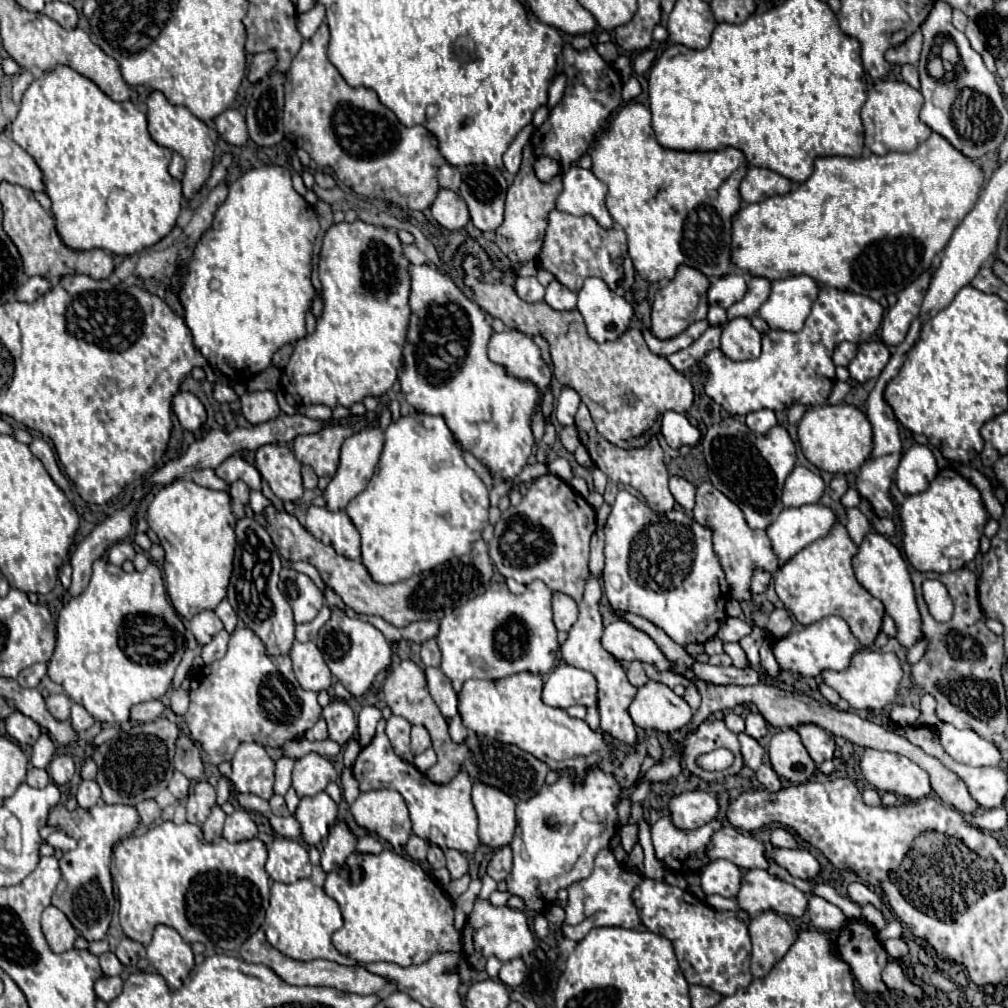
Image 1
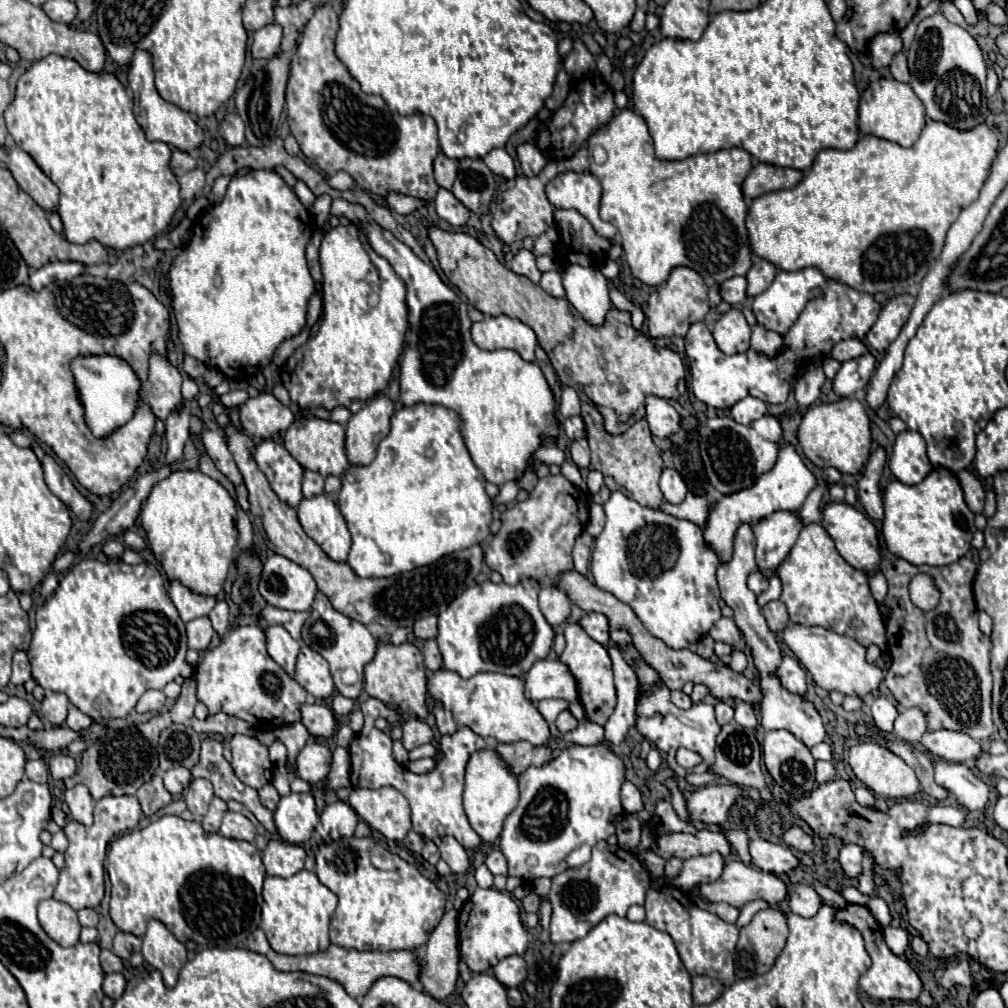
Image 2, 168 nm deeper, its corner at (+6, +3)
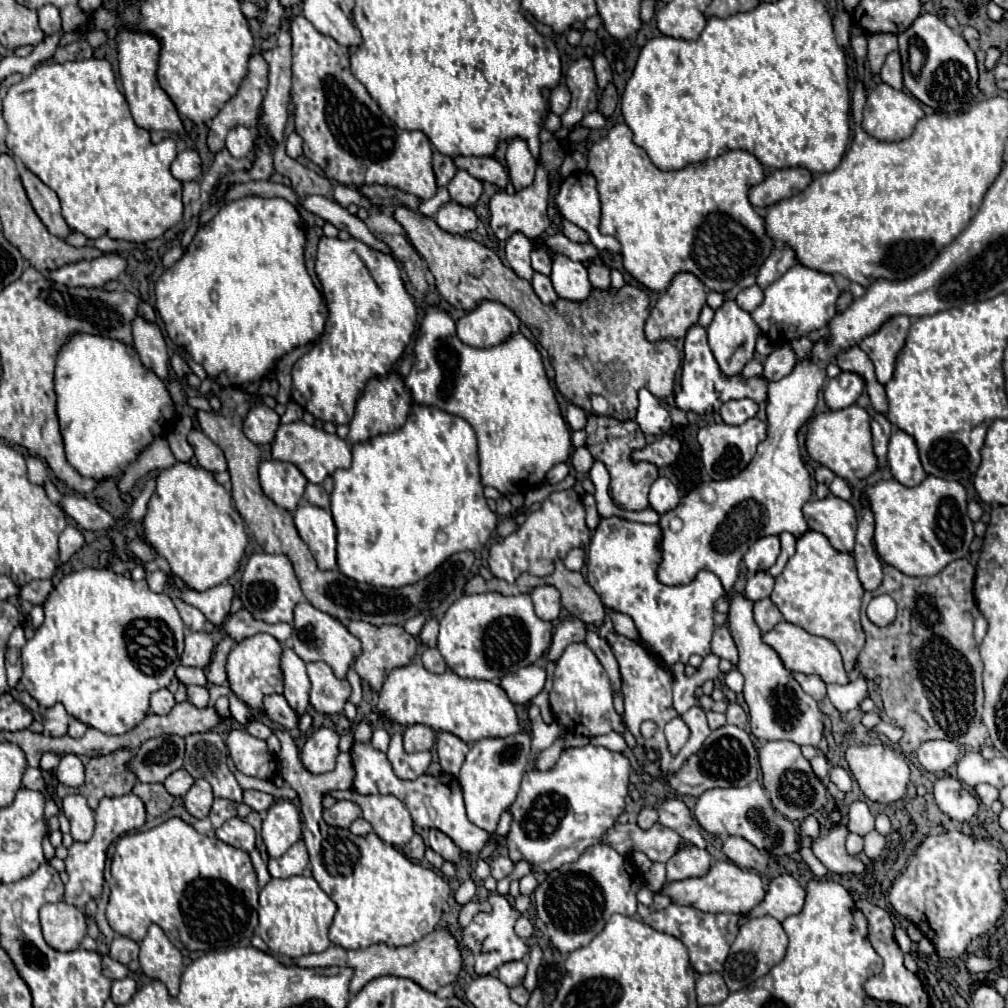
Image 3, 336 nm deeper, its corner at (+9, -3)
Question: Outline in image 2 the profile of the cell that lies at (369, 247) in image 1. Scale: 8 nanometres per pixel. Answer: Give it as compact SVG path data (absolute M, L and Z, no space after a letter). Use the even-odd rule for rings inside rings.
M354 224L336 226L326 232L320 246L320 266L324 284L324 322L314 338L300 346L282 367L280 378L288 390L291 402L300 408L326 408L336 406L348 408L352 400L366 402L372 396L388 388L392 368L404 346L404 336L408 330L408 306L404 282L396 276L394 268L386 258L372 252L366 236Z

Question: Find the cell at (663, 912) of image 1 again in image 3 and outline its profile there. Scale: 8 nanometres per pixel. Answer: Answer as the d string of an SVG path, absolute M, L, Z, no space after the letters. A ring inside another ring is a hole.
M639 904L639 916L651 928L681 940L685 944L685 948L689 950L691 968L699 974L709 974L709 972L721 972L723 970L729 948L731 948L731 944L733 944L733 940L739 932L735 914L707 914L707 912L697 910L697 908L679 906L679 904L671 904L663 910L651 910L651 908Z

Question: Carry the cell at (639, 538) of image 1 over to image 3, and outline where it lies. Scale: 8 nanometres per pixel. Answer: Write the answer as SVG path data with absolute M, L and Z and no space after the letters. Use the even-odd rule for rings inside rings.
M619 516L601 518L589 544L587 582L601 596L605 608L631 616L639 636L647 644L651 644L657 656L667 664L677 664L677 662L687 664L691 654L707 656L711 652L709 644L711 644L711 634L715 630L713 602L725 594L721 580L717 580L713 572L697 572L697 576L689 584L665 586L657 580L657 564L661 564L661 528L659 526L631 522Z

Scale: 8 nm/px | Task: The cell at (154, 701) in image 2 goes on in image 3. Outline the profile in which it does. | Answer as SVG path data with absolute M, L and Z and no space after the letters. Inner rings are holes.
M163 688L163 690L153 692L151 702L149 702L149 712L151 712L151 714L167 714L173 706L175 706L173 694Z

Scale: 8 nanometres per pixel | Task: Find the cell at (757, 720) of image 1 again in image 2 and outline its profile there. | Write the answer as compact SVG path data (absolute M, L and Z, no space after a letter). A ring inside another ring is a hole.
M736 702L734 720L744 728L756 728L758 726L758 716L756 716L754 708L750 704L746 704L746 702Z

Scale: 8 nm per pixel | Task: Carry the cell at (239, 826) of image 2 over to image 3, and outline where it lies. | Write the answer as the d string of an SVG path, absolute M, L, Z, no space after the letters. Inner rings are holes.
M241 818L227 820L217 832L217 838L229 846L235 846L239 850L251 852L255 848L255 830Z

